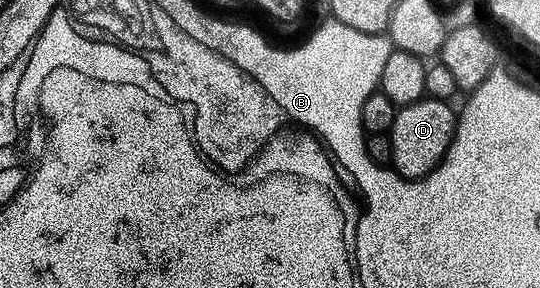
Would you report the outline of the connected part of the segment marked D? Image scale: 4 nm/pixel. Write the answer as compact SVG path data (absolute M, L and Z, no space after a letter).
M423 97L407 107L398 107L392 129L388 132L389 162L403 179L422 179L442 162L450 142L454 139L456 126L455 108L453 111L449 106L451 104L445 99Z

